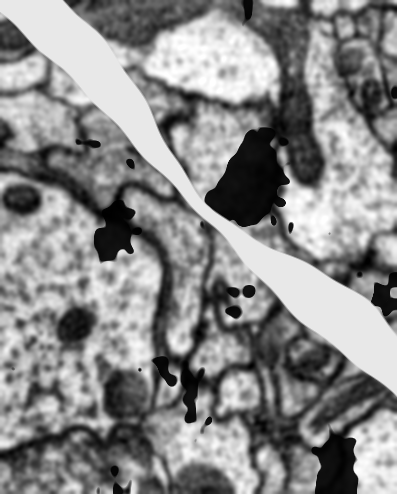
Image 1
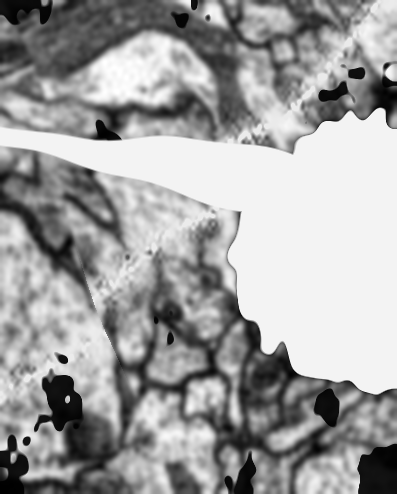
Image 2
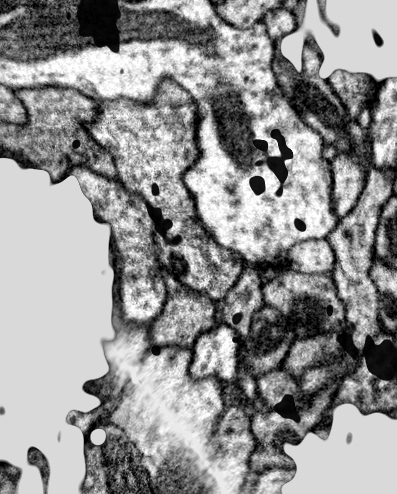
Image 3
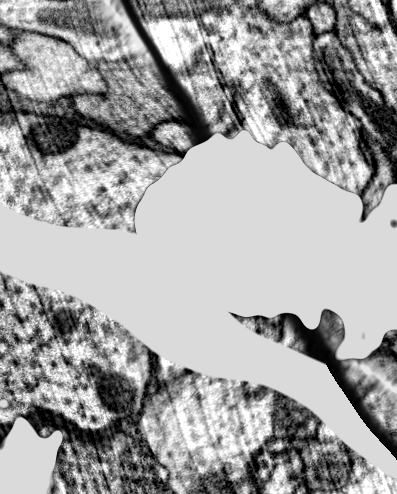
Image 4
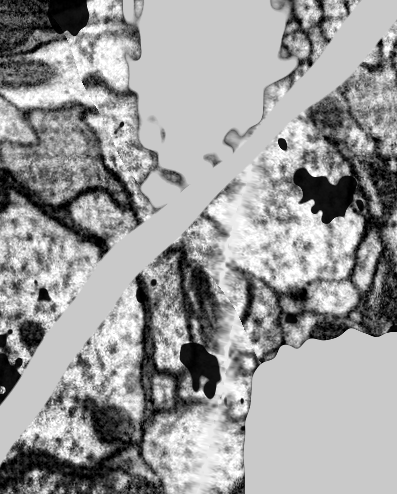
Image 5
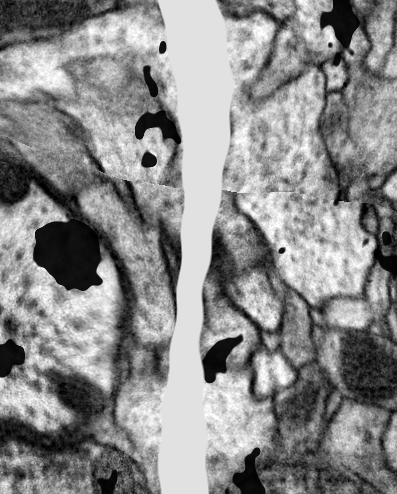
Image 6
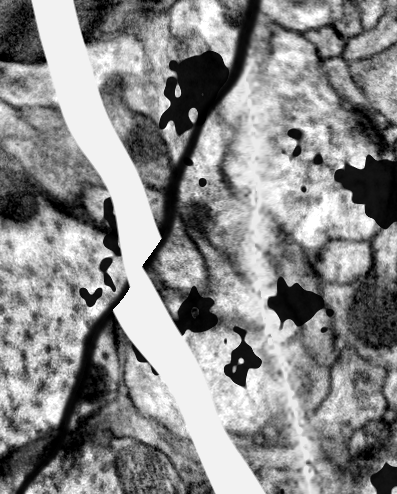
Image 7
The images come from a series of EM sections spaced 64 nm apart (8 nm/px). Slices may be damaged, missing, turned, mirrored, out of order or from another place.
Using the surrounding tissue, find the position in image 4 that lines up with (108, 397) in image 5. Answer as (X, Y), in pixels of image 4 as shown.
(111, 360)

